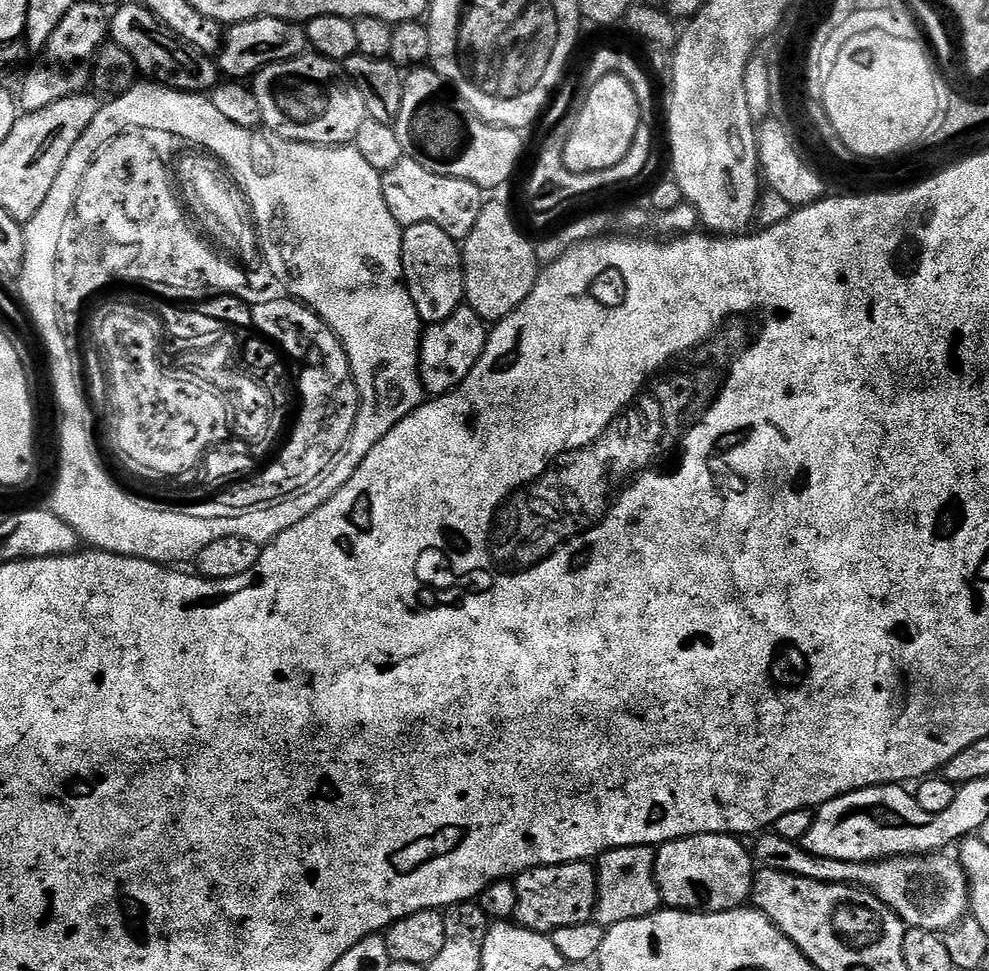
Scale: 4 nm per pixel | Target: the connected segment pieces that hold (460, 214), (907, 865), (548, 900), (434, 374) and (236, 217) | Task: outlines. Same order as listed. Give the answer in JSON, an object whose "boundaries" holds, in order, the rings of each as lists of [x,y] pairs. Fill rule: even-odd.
{"boundaries":[[[[407,158],[398,162],[394,170],[383,173],[380,181],[382,198],[386,198],[386,206],[390,206],[390,214],[394,214],[401,228],[433,224],[446,230],[446,234],[457,242],[463,242],[470,230],[474,230],[474,222],[478,222],[478,214],[482,214],[486,203],[485,189],[474,182],[434,174],[434,170],[426,170],[426,166]]],[[[760,834],[755,837],[755,840],[754,860],[760,868],[810,878],[814,882],[822,882],[823,884],[854,884],[857,888],[862,888],[865,892],[870,892],[879,898],[890,911],[898,914],[900,921],[908,928],[921,928],[943,934],[949,928],[953,928],[959,920],[963,920],[969,915],[968,879],[962,870],[959,859],[952,857],[951,860],[950,857],[944,856],[948,854],[889,856],[887,860],[868,860],[864,864],[855,864],[838,858],[811,856],[797,841],[787,840],[775,834]]],[[[575,860],[572,864],[555,864],[531,868],[515,877],[518,910],[515,923],[535,932],[550,934],[562,926],[578,926],[592,920],[596,911],[596,869],[591,863]]],[[[461,306],[437,324],[427,325],[420,337],[420,380],[424,383],[425,393],[435,398],[453,392],[474,370],[482,350],[486,350],[489,325],[473,308]]],[[[202,150],[181,155],[180,165],[171,167],[166,181],[169,193],[181,214],[188,218],[189,231],[197,239],[210,246],[216,260],[235,268],[236,272],[244,272],[248,276],[248,244],[260,244],[265,240],[261,226],[250,222],[250,202],[253,196],[245,190],[244,182],[240,186],[236,180],[230,180],[222,170],[218,156],[202,156]]]]}

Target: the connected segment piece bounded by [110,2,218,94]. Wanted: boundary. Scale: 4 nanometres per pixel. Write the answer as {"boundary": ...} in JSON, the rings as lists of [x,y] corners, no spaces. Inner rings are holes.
{"boundary":[[[121,3],[110,16],[110,36],[118,46],[122,46],[134,58],[137,69],[144,72],[149,81],[164,84],[168,88],[177,88],[180,92],[207,93],[218,83],[218,68],[213,57],[204,56],[197,48],[191,48],[174,33],[143,3]]]}

